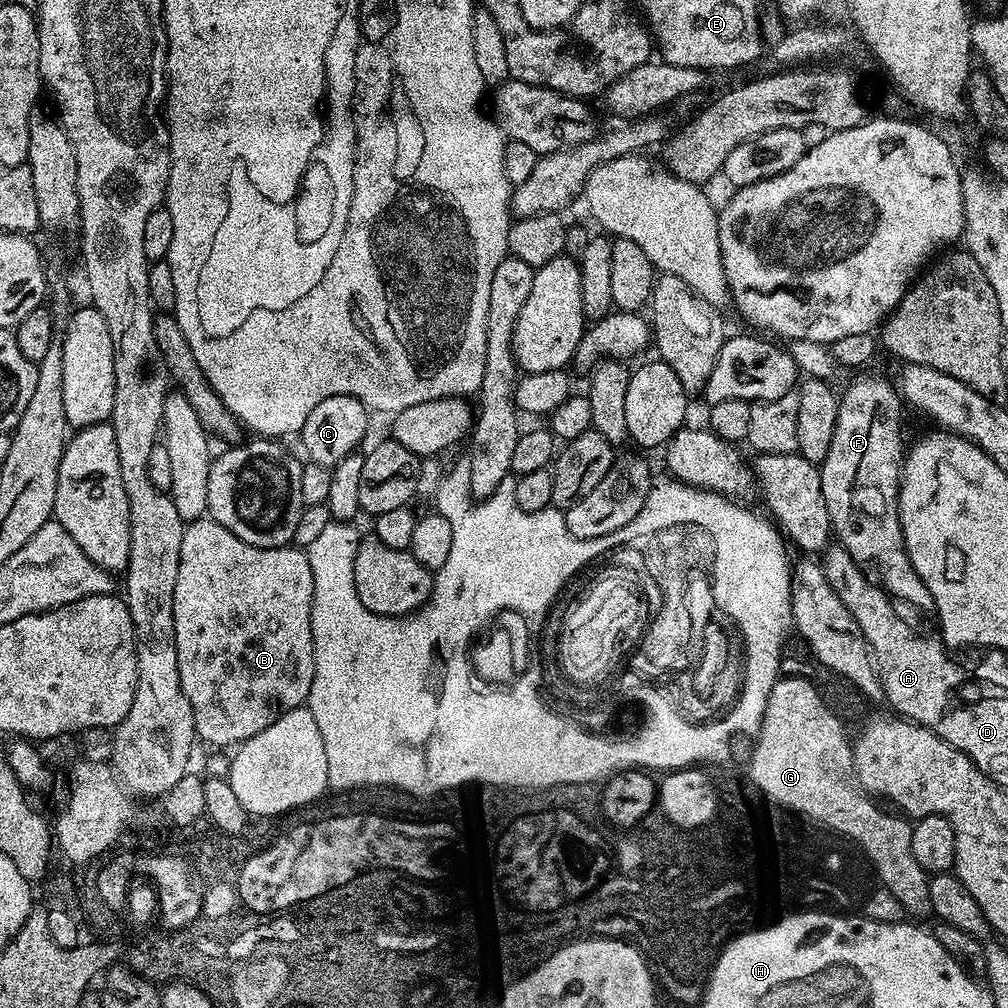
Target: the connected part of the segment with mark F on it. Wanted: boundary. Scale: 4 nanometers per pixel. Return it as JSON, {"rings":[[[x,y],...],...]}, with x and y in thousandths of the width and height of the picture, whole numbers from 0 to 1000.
{"rings":[[[849,377],[842,383],[833,393],[833,402],[831,403],[831,419],[827,419],[827,436],[823,438],[823,447],[819,450],[819,454],[812,461],[813,466],[813,477],[815,478],[815,494],[819,494],[819,506],[823,510],[823,518],[825,526],[832,543],[837,544],[849,556],[849,558],[858,564],[869,566],[868,574],[874,583],[884,592],[886,596],[894,595],[897,599],[906,599],[909,603],[925,603],[925,590],[923,585],[919,585],[919,577],[915,577],[915,573],[911,573],[911,565],[907,565],[907,562],[901,553],[901,547],[897,541],[895,534],[895,522],[891,514],[891,494],[893,493],[893,478],[897,466],[897,454],[899,451],[899,440],[893,438],[893,405],[895,406],[895,394],[888,384],[885,385],[881,381],[876,381],[873,377]]]}

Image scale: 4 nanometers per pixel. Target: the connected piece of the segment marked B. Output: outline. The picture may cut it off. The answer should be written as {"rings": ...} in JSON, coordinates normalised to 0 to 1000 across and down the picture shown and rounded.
{"rings":[[[199,514],[191,516],[184,523],[181,530],[181,550],[177,554],[177,577],[173,581],[173,637],[177,641],[177,669],[181,673],[181,685],[185,688],[185,692],[188,692],[188,704],[192,704],[192,720],[194,721],[195,731],[199,735],[210,738],[211,743],[226,744],[231,740],[237,740],[243,734],[252,732],[252,728],[256,728],[260,724],[264,724],[264,720],[268,720],[278,710],[279,706],[286,706],[289,702],[299,701],[305,695],[308,688],[308,677],[312,677],[312,637],[310,636],[310,594],[312,593],[312,569],[308,569],[308,558],[303,545],[295,542],[283,542],[280,544],[257,544],[256,542],[248,542],[248,538],[240,538],[240,534],[236,534],[232,530],[228,530],[228,526],[224,526],[224,522],[220,522],[209,514]]]}

